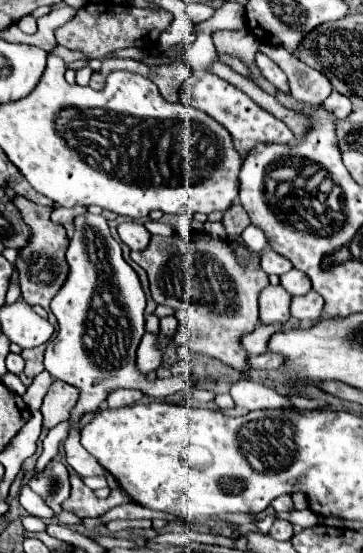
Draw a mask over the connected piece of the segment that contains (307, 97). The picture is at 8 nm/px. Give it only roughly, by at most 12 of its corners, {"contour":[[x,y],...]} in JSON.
{"contour":[[262,44],[286,72],[294,100],[322,104],[330,96],[328,78],[290,56]]}

